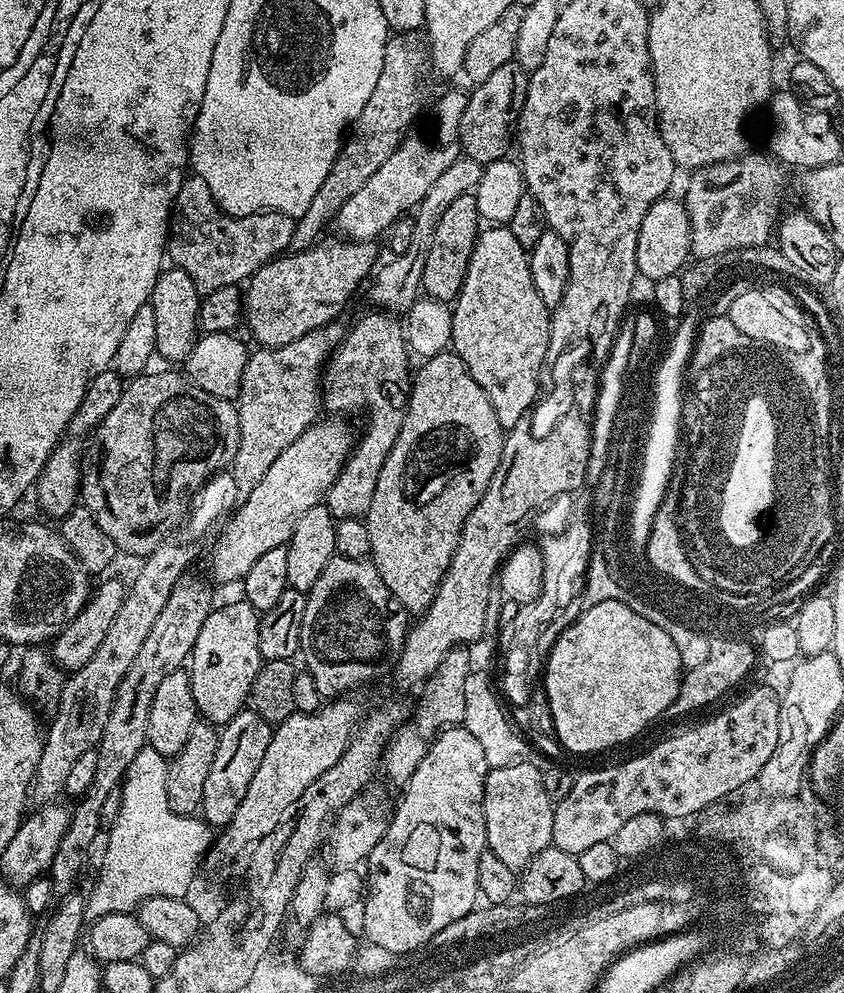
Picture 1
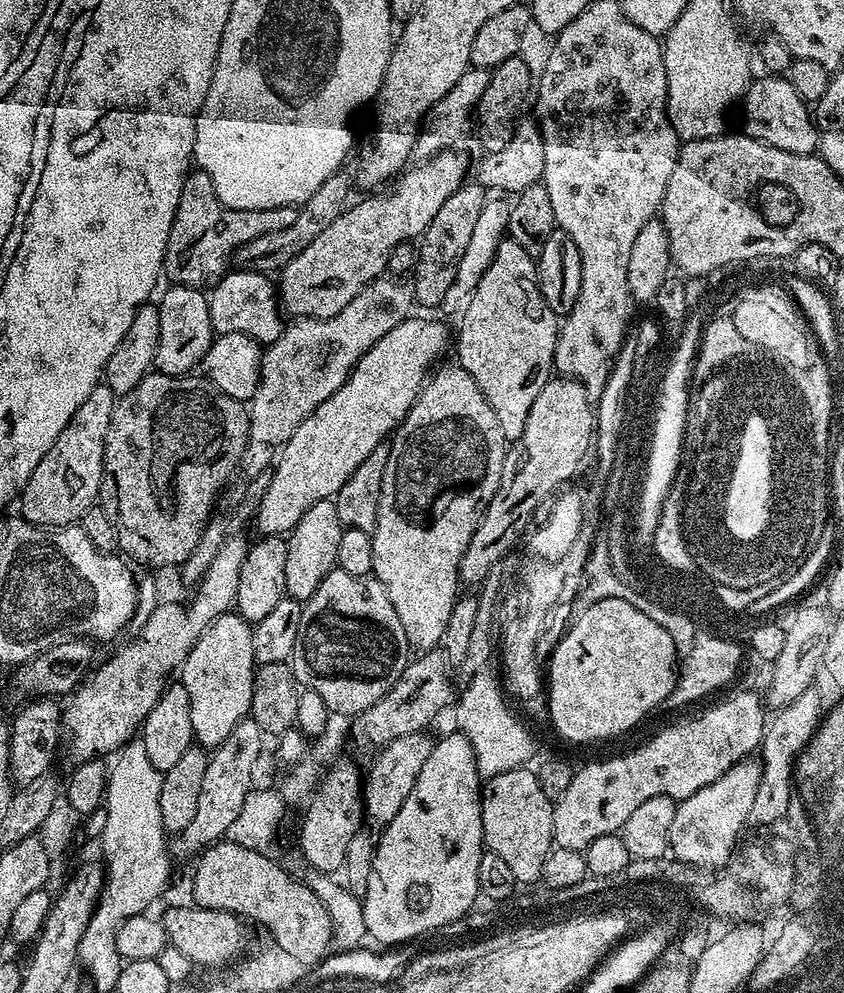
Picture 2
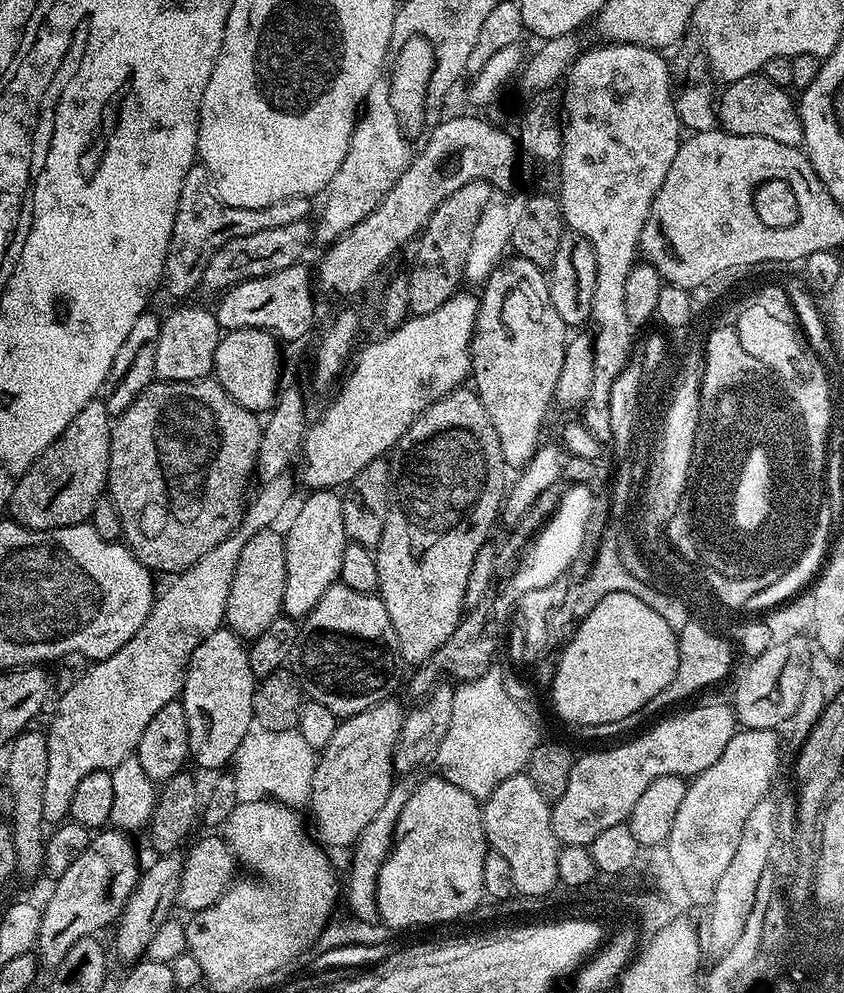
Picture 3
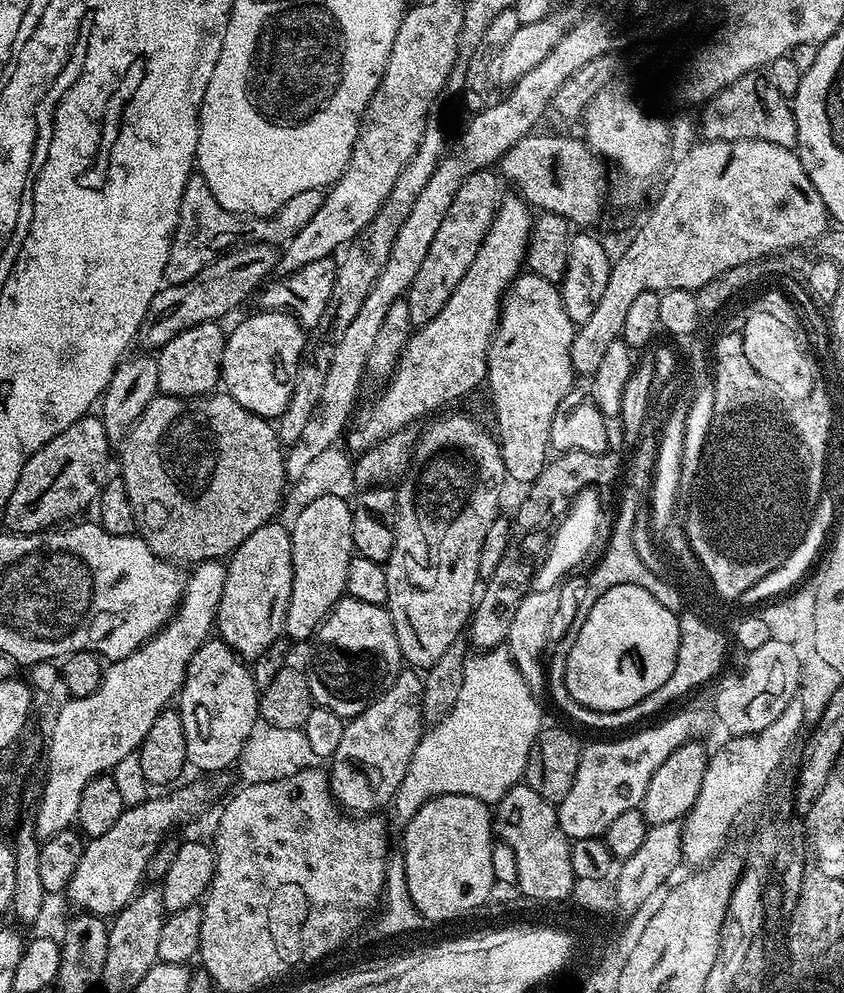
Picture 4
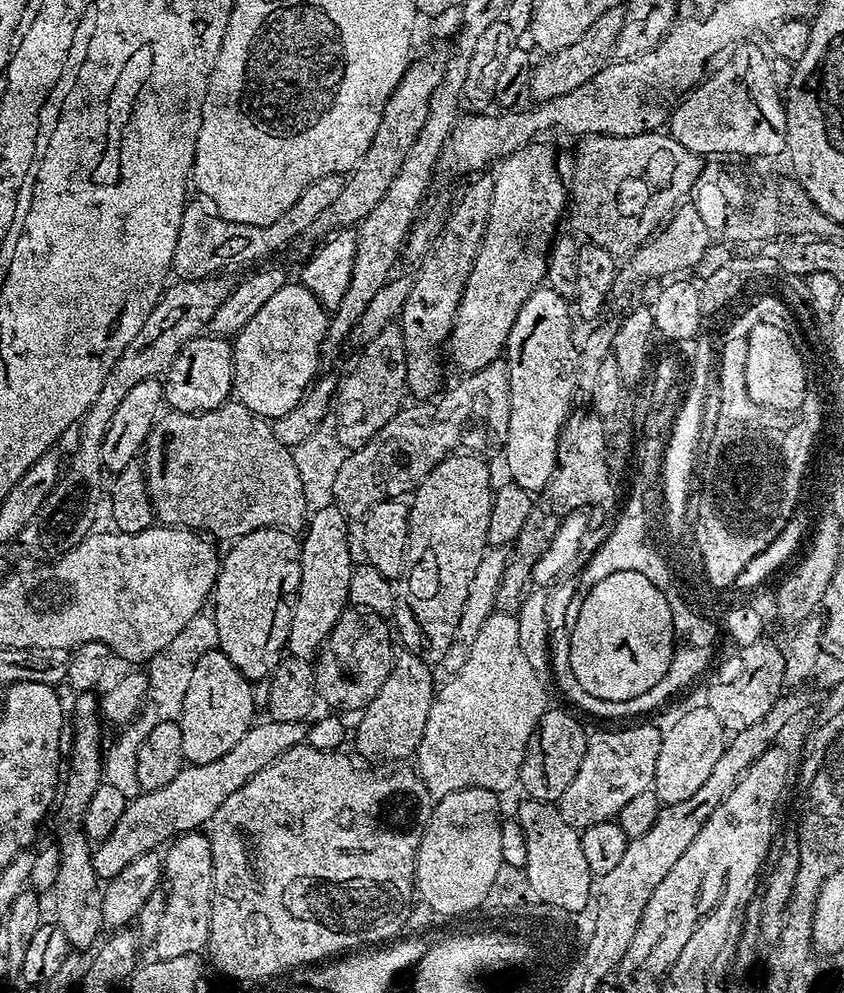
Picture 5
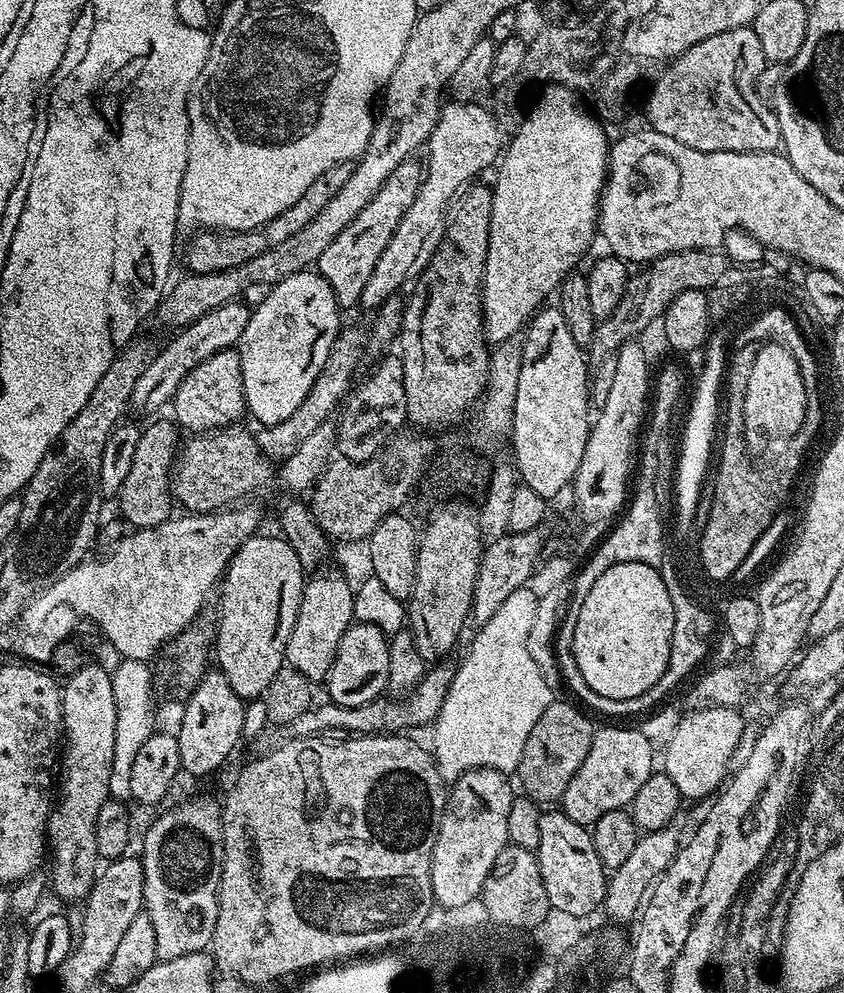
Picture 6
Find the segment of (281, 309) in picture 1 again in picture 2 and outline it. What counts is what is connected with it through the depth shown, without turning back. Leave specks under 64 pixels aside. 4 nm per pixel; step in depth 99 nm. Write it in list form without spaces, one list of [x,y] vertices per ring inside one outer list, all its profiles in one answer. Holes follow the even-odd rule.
[[[460,150],[439,152],[437,156],[417,165],[417,168],[409,167],[385,196],[372,194],[369,195],[372,196],[369,200],[364,200],[361,204],[353,203],[345,207],[344,213],[334,218],[334,222],[330,222],[330,226],[326,226],[326,230],[322,230],[322,234],[318,234],[318,238],[314,238],[314,242],[310,242],[310,246],[302,250],[302,254],[298,254],[298,258],[290,258],[288,265],[280,269],[278,295],[283,311],[289,317],[328,319],[338,314],[367,284],[385,275],[387,260],[399,243],[412,242],[424,235],[426,226],[434,222],[434,214],[438,214],[439,208],[446,203],[446,198],[450,198],[450,194],[454,194],[454,190],[458,190],[461,184],[465,183],[470,172],[470,160],[464,157]]]

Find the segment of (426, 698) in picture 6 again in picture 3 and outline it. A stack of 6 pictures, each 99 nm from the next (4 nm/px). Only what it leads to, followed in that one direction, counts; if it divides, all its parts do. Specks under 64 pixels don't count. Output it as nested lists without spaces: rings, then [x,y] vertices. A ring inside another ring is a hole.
[[[123,830],[108,831],[97,831],[91,837],[82,854],[57,879],[54,896],[42,909],[42,926],[36,948],[38,959],[45,969],[55,969],[78,938],[96,936],[99,928],[115,925],[136,888],[138,867],[133,837]]]

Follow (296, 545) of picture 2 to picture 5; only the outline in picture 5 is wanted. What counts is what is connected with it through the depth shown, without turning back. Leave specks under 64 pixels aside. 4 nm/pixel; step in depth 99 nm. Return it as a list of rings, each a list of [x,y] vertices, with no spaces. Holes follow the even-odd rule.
[[[329,506],[309,515],[300,540],[300,588],[292,605],[292,621],[288,635],[287,655],[311,661],[334,630],[338,618],[349,607],[350,574],[354,567],[352,548],[344,539],[348,524],[339,507]]]

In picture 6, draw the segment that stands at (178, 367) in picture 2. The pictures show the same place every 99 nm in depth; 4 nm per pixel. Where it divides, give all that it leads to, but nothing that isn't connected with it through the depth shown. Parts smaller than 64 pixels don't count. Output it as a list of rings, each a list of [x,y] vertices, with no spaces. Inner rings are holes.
[[[227,348],[194,366],[194,370],[190,370],[178,386],[176,395],[170,401],[170,408],[176,411],[175,423],[181,429],[189,428],[187,431],[192,434],[208,432],[212,428],[226,428],[243,421],[240,419],[245,419],[246,405],[239,351]]]

